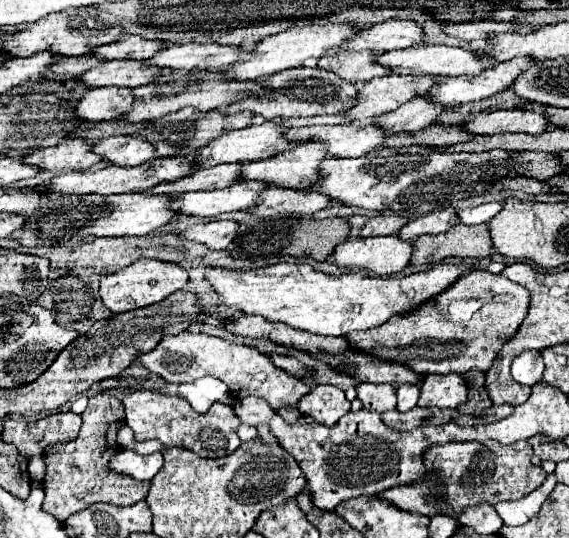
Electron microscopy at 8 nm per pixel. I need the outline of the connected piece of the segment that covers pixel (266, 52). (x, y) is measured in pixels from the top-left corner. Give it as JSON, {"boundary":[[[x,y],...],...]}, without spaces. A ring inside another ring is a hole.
{"boundary":[[[325,23],[325,25],[311,25],[311,27],[291,27],[287,31],[281,31],[277,35],[265,37],[253,51],[253,57],[249,61],[243,63],[235,63],[233,67],[229,67],[225,71],[227,79],[267,79],[273,73],[285,71],[285,69],[293,69],[293,67],[301,67],[305,59],[315,57],[321,59],[325,53],[339,49],[343,43],[355,39],[355,35],[359,35],[363,29],[351,23]]]}

